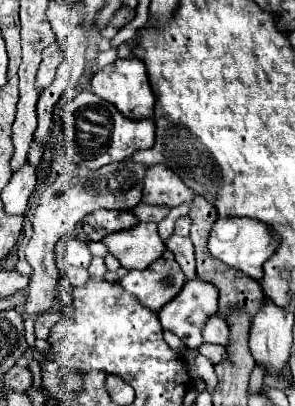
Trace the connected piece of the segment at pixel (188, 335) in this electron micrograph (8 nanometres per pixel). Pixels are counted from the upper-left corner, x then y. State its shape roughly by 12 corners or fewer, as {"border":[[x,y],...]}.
{"border":[[188,280],[158,312],[164,330],[192,350],[218,312],[218,290]]}

